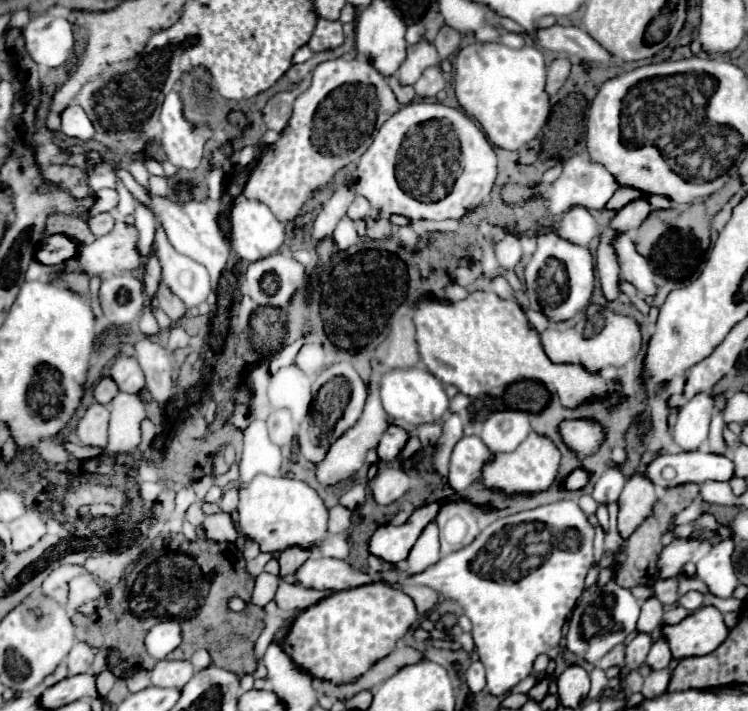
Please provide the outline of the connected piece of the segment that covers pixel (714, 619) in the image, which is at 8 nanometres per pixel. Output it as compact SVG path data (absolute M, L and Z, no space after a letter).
M712 605L698 609L674 627L664 627L664 635L676 659L708 655L728 637L728 633L730 629L724 623L724 615Z

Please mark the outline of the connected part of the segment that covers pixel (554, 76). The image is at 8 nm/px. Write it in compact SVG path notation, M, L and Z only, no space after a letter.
M562 57L556 59L550 67L548 67L548 79L546 79L546 93L552 97L558 93L558 89L564 85L564 81L568 79L570 73L570 59Z

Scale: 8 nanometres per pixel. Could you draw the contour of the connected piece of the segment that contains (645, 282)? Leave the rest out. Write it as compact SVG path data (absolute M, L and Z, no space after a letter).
M616 233L616 241L612 241L612 249L616 249L616 259L620 261L620 273L626 281L636 285L644 295L656 293L656 283L652 279L652 271L648 261L636 253L634 243L628 233Z

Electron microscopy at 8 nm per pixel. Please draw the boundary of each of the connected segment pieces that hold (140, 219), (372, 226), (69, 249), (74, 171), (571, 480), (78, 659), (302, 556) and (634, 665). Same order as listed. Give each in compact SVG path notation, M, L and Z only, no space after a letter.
M136 203L136 211L134 211L134 217L136 217L136 227L140 231L140 243L138 243L138 251L142 255L142 259L150 253L150 247L154 243L154 231L156 231L156 223L154 223L154 215L152 211L144 205L144 203Z
M376 217L376 219L368 219L366 221L366 235L370 239L384 239L392 233L392 227L390 227L390 221L384 219L384 217Z
M58 233L58 235L44 237L44 241L40 241L38 251L36 251L36 259L44 265L58 267L64 261L76 257L76 253L78 253L78 243L68 239L66 235Z
M50 165L44 169L44 177L54 183L60 185L62 189L72 191L74 197L84 197L86 193L90 193L90 187L86 185L88 175L74 165Z
M584 469L572 471L572 475L566 479L568 489L582 489L586 483L588 483L588 473Z
M76 641L74 647L70 649L66 663L68 663L68 671L70 675L78 675L78 673L88 673L90 665L92 665L92 647L84 641Z
M288 547L280 553L280 575L288 575L294 573L308 557L310 557L310 549L300 549L300 547Z
M638 633L638 637L632 643L628 643L628 647L626 647L626 667L628 669L638 669L644 663L650 647L652 647L650 635L648 633Z

